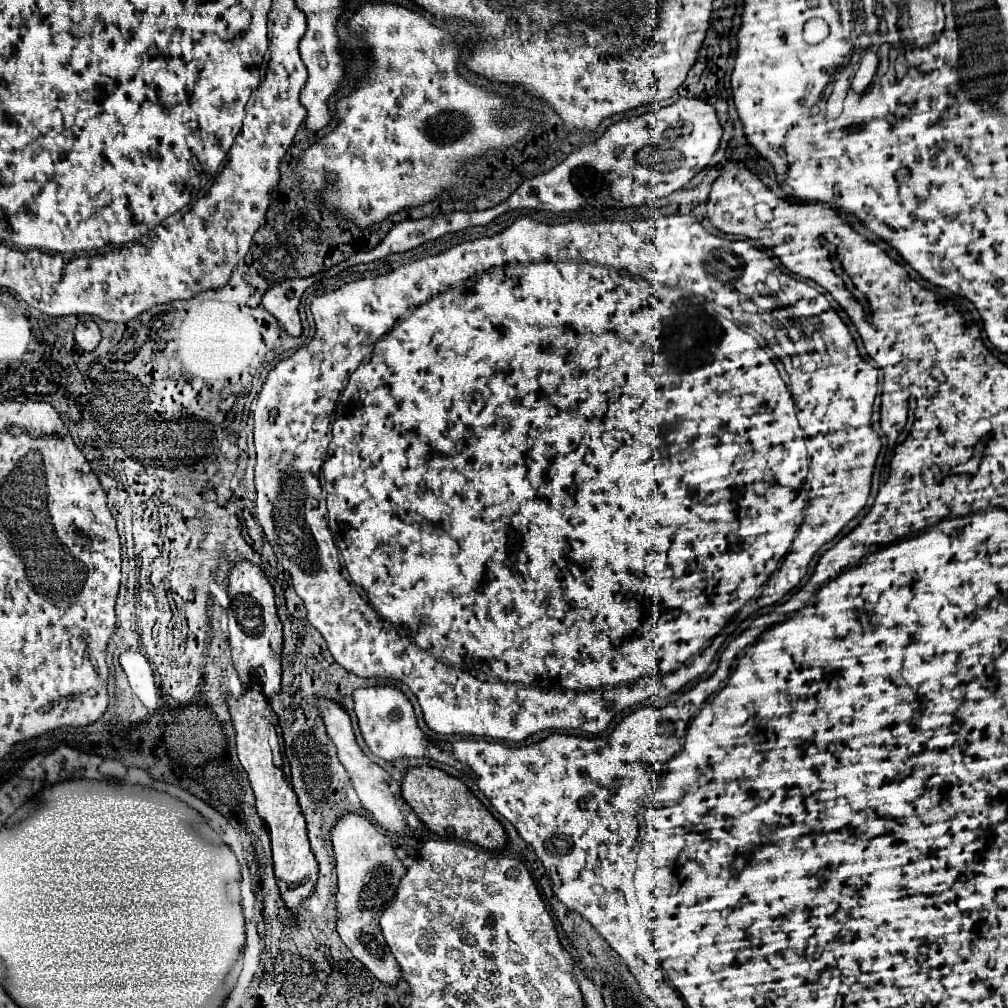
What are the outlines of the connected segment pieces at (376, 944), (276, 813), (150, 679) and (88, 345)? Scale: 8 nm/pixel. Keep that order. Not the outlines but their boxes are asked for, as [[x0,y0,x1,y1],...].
[[332,812,406,986],[230,684,318,914],[120,652,158,712],[74,320,100,350]]

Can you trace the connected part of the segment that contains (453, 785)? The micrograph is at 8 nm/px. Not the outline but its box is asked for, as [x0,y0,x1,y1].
[402,766,506,850]

